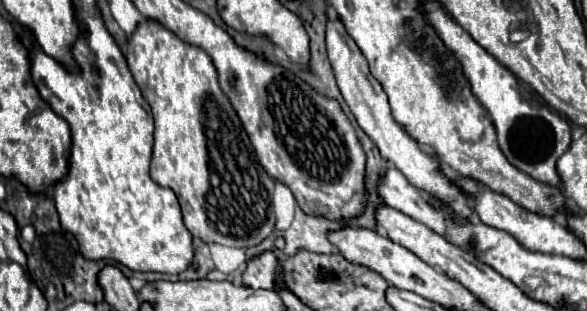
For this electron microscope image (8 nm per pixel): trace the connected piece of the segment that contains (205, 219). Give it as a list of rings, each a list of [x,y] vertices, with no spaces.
[[[153,18],[137,24],[127,42],[125,58],[155,118],[151,178],[175,192],[187,230],[207,244],[217,242],[233,248],[249,248],[263,242],[275,228],[275,212],[271,206],[273,178],[257,162],[257,154],[249,142],[249,136],[233,104],[229,98],[225,98],[217,82],[213,60],[205,54],[205,50],[183,42],[177,38],[177,34]]]

